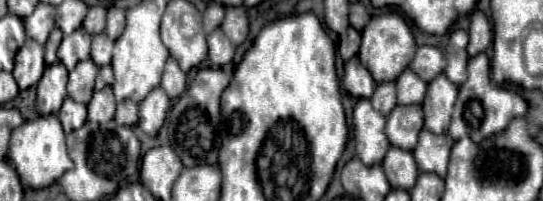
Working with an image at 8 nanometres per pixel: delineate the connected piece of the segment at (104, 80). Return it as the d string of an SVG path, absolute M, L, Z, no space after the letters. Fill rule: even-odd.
M102 66L100 72L98 72L98 78L96 78L96 90L104 88L104 86L112 86L114 82L114 76L112 76L112 68L110 66Z

